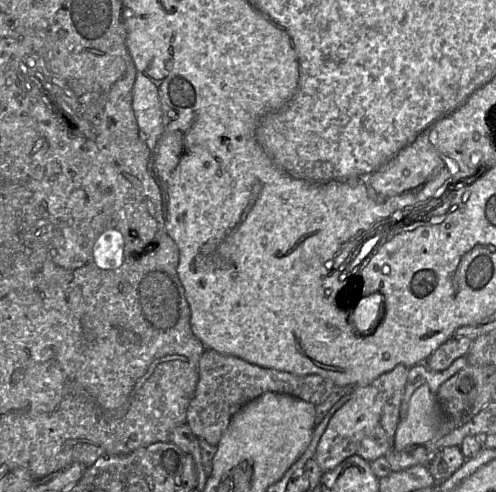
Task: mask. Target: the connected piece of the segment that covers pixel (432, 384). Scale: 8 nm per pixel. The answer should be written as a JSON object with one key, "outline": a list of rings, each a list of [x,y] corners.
{"outline":[[[463,355],[443,371],[432,371],[425,363],[419,363],[411,367],[408,371],[407,382],[400,405],[400,420],[406,417],[409,400],[416,389],[427,385],[433,394],[437,394],[441,384],[466,365],[468,365],[468,359],[466,355]]]}

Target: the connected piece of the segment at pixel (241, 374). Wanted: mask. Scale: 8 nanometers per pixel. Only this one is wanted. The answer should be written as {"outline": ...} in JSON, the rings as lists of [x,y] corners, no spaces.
{"outline":[[[205,349],[199,360],[199,380],[188,409],[186,424],[193,434],[210,445],[217,446],[231,417],[247,402],[266,392],[291,395],[321,404],[330,395],[334,383],[320,375],[295,375],[289,372],[253,365],[241,358]]]}

